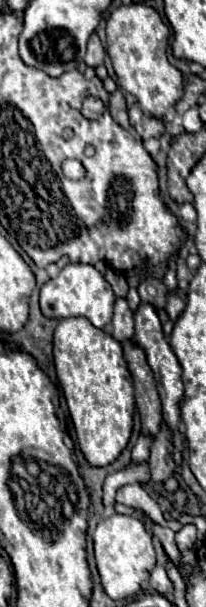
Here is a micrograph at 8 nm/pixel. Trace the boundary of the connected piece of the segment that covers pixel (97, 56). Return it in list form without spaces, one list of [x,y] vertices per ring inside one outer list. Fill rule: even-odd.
[[[93,33],[89,37],[89,45],[87,45],[87,55],[85,55],[85,63],[89,67],[99,67],[103,65],[103,59],[105,59],[105,49],[97,37],[97,33]]]

